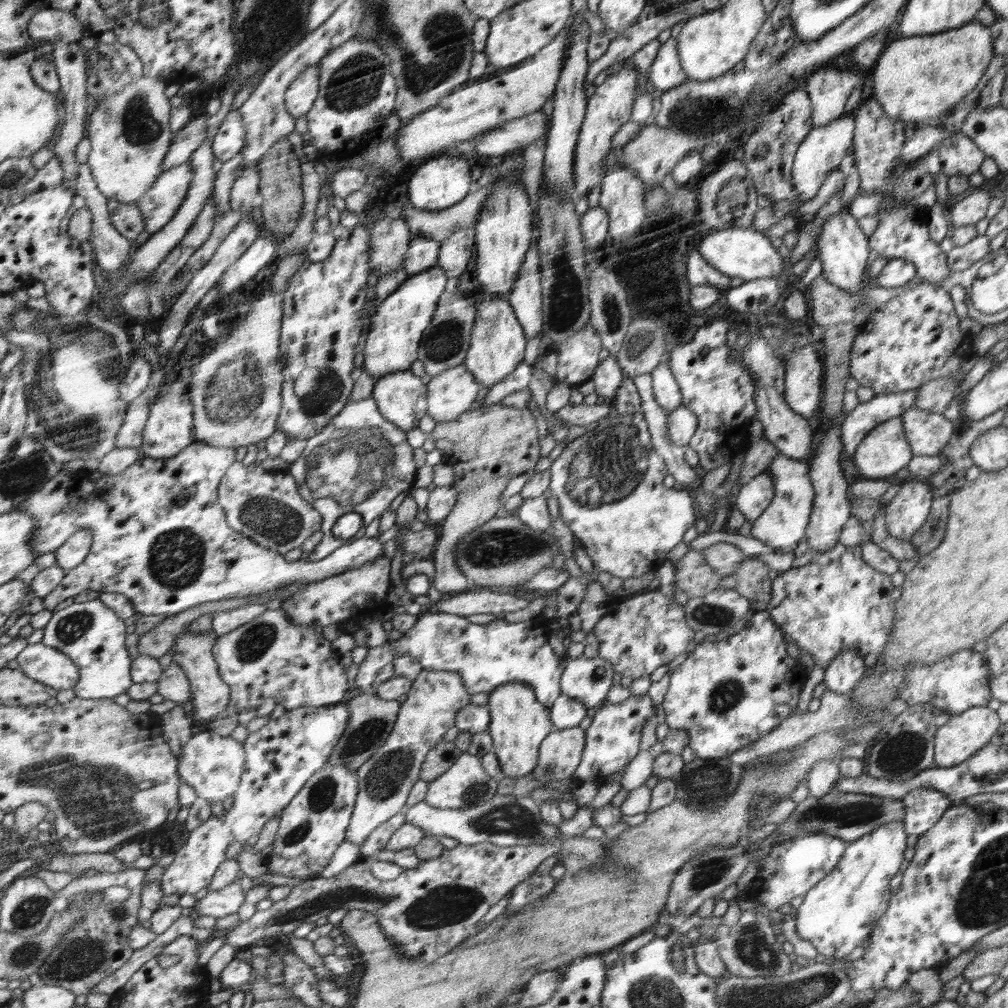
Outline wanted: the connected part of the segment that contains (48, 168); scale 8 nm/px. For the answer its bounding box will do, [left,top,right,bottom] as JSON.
[8,155,64,204]

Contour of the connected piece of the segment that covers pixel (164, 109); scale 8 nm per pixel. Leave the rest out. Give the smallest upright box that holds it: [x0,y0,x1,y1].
[88,75,211,205]

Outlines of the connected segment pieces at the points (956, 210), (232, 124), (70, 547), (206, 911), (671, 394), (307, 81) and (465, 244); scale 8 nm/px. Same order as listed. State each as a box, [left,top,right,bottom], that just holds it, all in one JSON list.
[[947,189,993,229],[214,111,246,163],[56,530,95,572],[196,883,246,919],[650,361,682,414],[286,64,320,121],[438,228,475,279]]

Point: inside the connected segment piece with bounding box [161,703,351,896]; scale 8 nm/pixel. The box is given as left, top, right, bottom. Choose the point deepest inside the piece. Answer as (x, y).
(281, 757)

